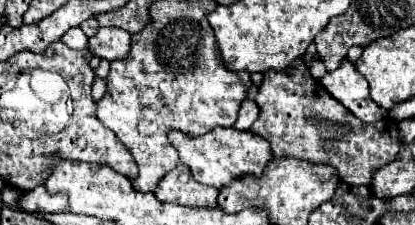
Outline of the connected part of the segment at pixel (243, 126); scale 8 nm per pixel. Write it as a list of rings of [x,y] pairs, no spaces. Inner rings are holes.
[[[246,99],[242,103],[242,107],[240,107],[240,115],[238,115],[236,123],[234,123],[236,131],[248,131],[250,125],[256,121],[256,115],[260,115],[260,109],[254,105],[254,101]]]

